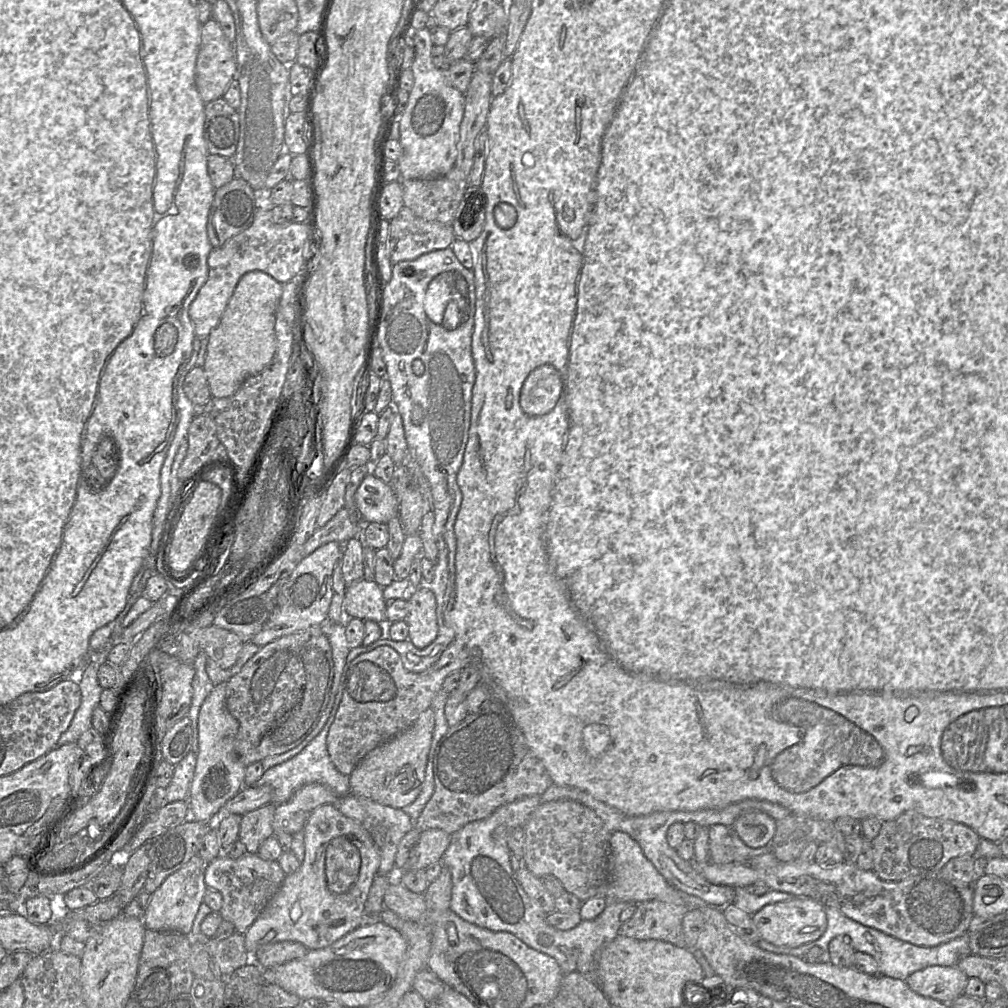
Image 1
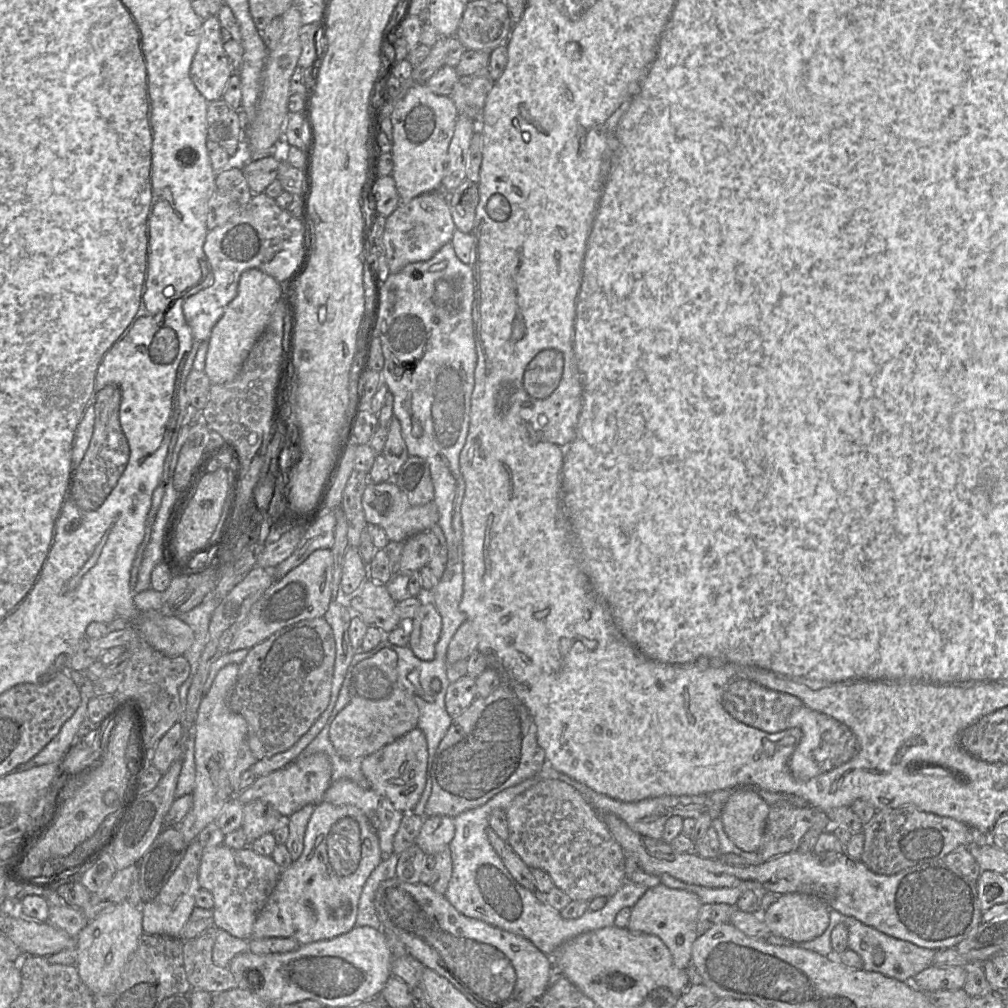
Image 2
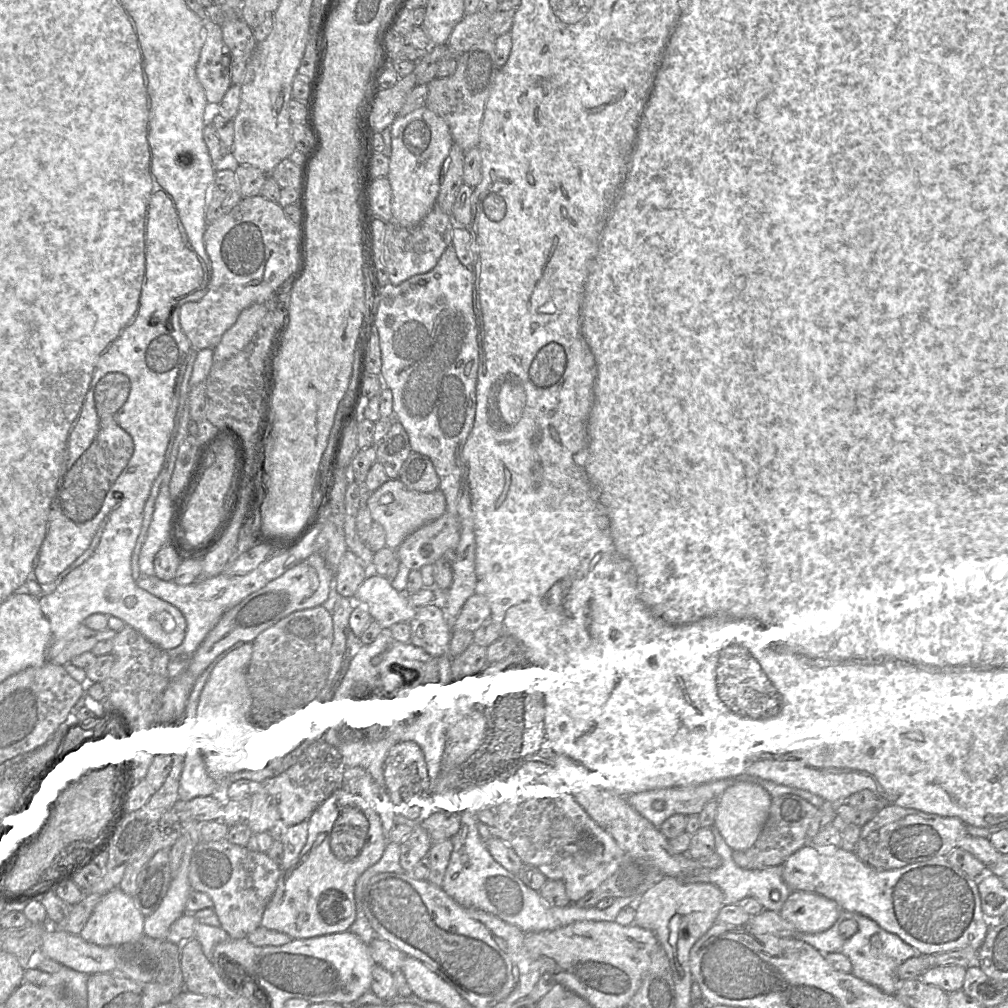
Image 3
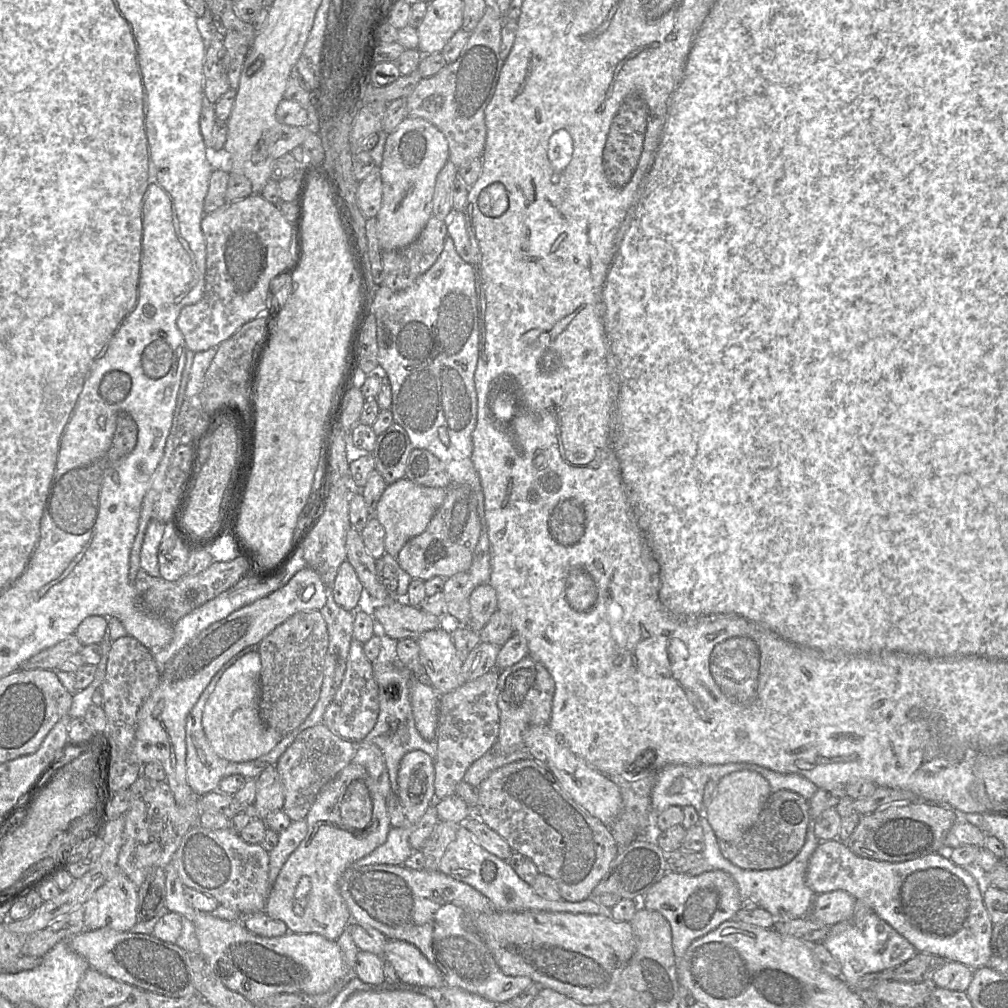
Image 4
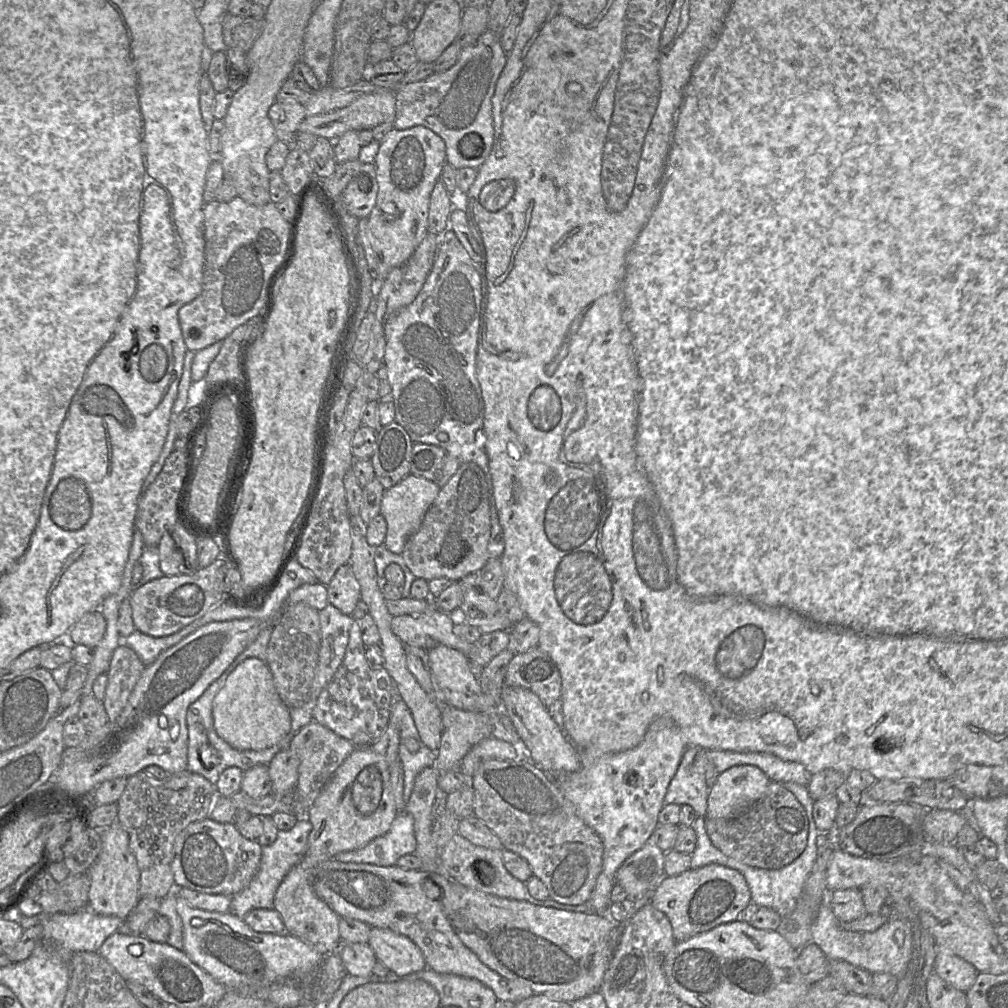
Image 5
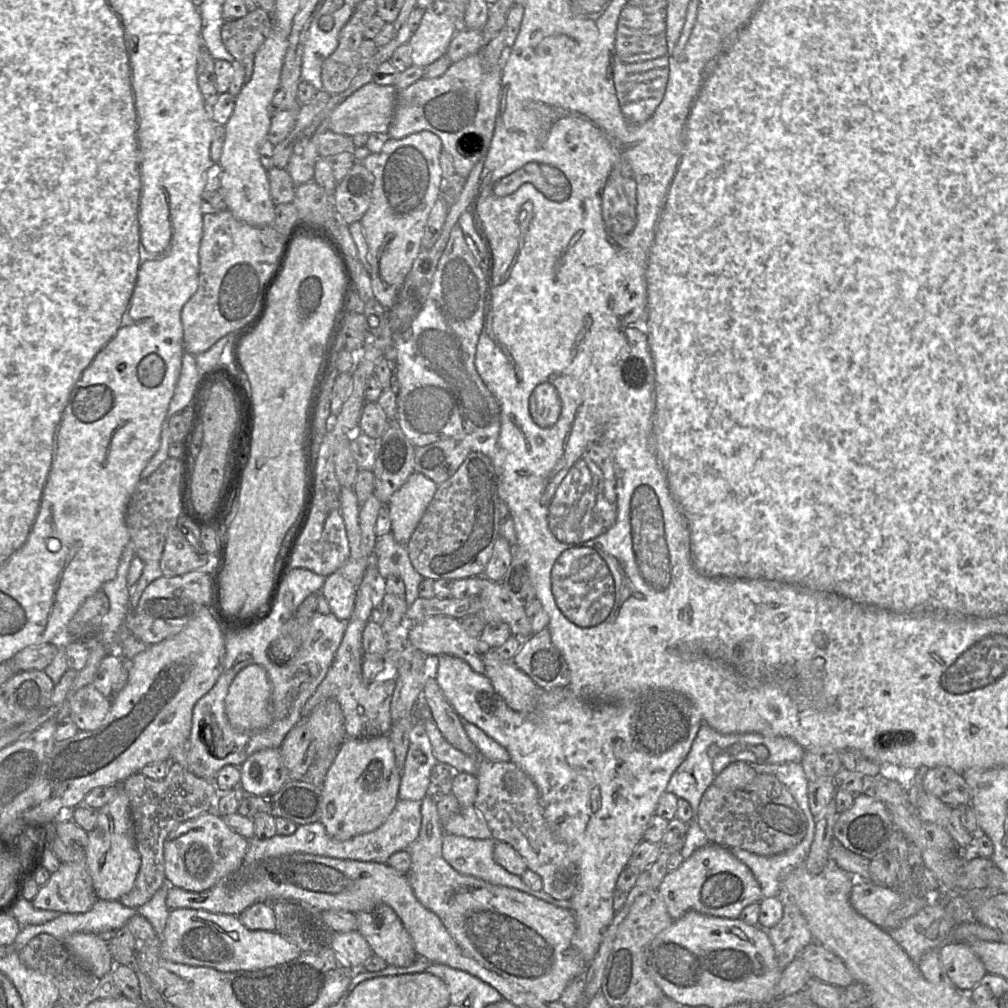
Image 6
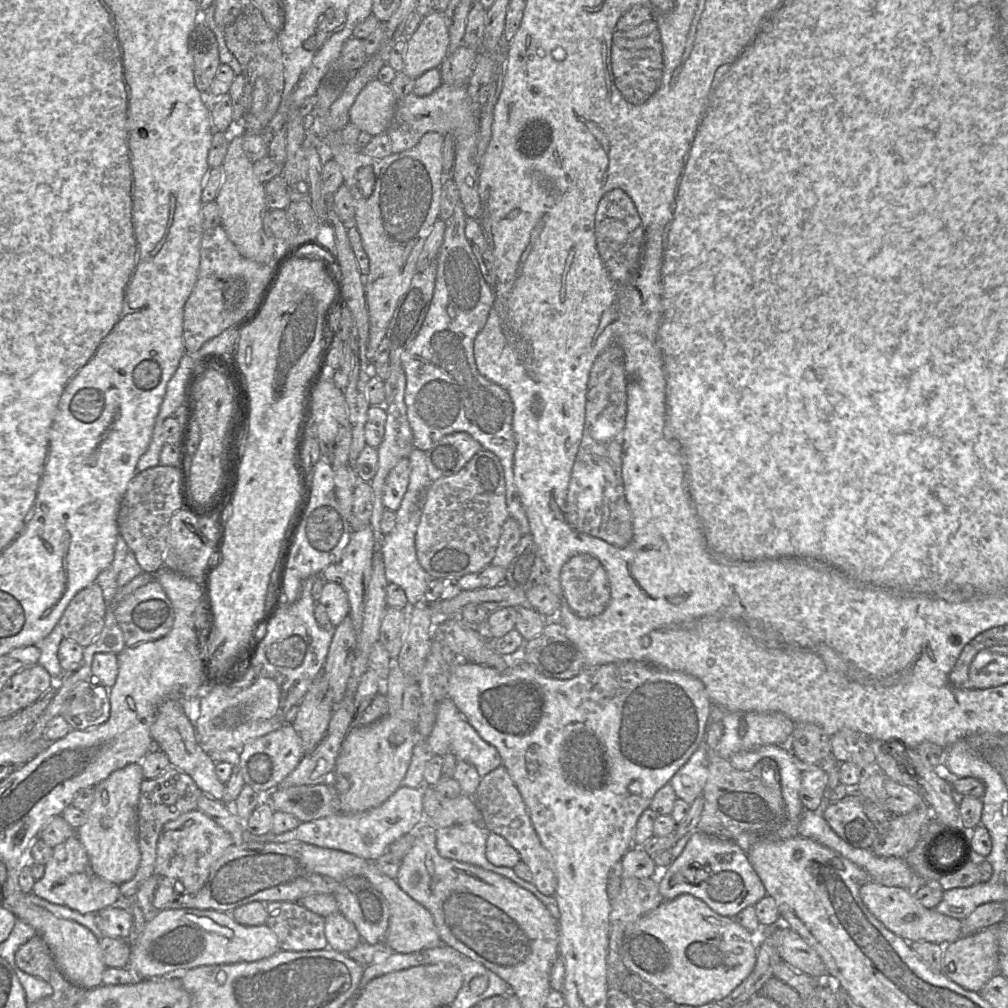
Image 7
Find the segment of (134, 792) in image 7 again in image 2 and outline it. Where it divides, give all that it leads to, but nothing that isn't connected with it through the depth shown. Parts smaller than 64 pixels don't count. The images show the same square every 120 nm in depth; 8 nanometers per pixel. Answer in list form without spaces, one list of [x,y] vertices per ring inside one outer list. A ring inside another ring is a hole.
[[[127,900],[104,910],[80,931],[76,938],[76,967],[82,982],[93,996],[108,995],[115,991],[122,971],[137,949],[143,933],[142,910]]]

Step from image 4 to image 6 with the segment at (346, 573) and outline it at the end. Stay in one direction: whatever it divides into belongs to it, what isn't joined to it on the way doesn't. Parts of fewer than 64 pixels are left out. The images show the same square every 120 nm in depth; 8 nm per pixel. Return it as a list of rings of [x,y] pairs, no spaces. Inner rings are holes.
[[[340,572],[326,577],[320,592],[327,600],[331,613],[339,620],[347,622],[353,612],[357,588]]]

